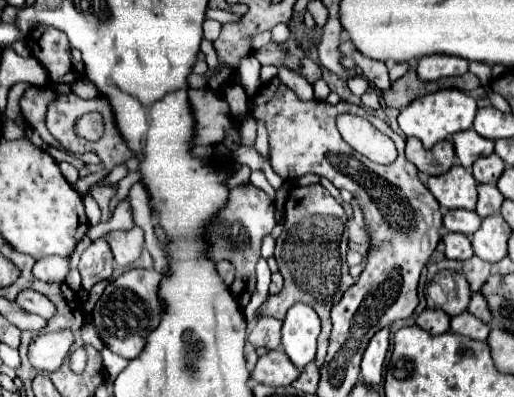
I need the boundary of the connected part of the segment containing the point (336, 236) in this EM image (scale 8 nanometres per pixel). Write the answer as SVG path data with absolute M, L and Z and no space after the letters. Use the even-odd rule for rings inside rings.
M323 185L295 187L285 203L285 229L277 239L273 257L277 259L279 273L285 277L285 285L277 295L269 295L259 307L255 317L271 315L279 321L285 319L287 311L295 303L307 303L315 309L321 319L321 335L315 365L321 367L327 355L327 339L331 333L331 307L341 301L345 291L355 283L349 273L345 259L347 253L347 215L343 207L333 199L333 195Z

